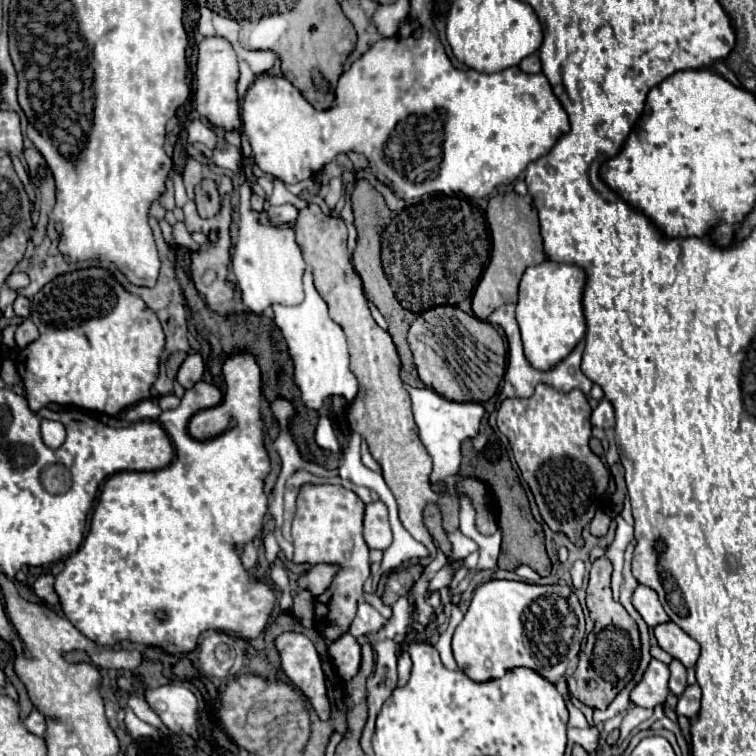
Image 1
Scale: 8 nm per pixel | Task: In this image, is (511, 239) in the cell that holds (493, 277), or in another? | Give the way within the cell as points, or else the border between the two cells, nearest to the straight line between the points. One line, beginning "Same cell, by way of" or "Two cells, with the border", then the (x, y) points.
Same cell, by way of (499, 258)

